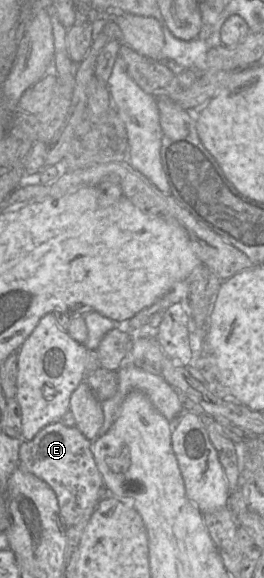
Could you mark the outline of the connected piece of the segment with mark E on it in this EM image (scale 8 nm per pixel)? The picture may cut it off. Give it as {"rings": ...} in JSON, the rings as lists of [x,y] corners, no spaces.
{"rings":[[[56,422],[42,428],[30,441],[22,442],[19,448],[19,468],[34,474],[51,487],[58,500],[62,521],[67,527],[76,524],[86,512],[94,512],[100,500],[108,495],[90,446],[91,441],[78,428],[67,427],[61,422]]]}

